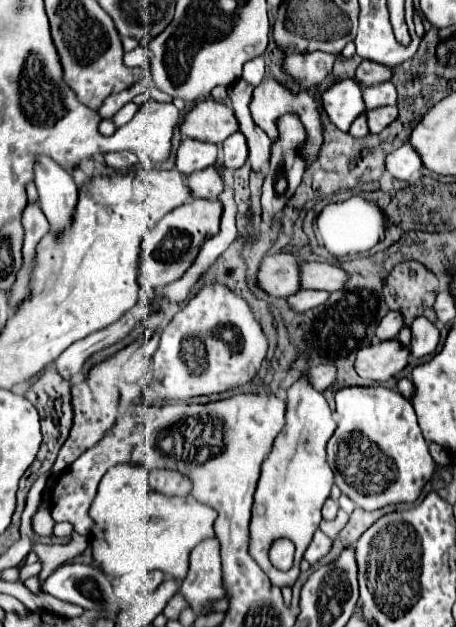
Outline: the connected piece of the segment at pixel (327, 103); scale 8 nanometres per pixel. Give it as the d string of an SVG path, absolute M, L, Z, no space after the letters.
M346 78L340 82L334 82L328 90L322 92L322 106L328 114L330 122L344 130L350 128L352 120L364 112L362 104L362 86L354 82L354 78Z

